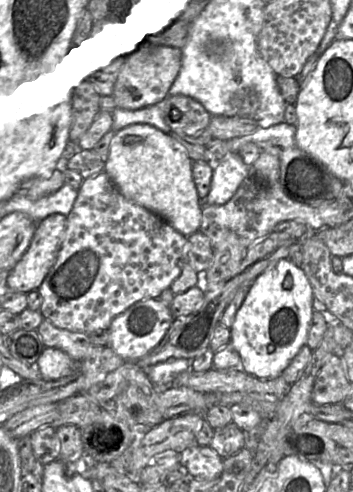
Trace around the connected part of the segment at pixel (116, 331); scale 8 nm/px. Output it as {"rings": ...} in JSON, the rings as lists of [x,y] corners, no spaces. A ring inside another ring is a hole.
{"rings":[[[149,298],[138,301],[112,320],[108,328],[108,346],[126,362],[136,362],[159,344],[173,319],[170,306],[159,299]]]}

